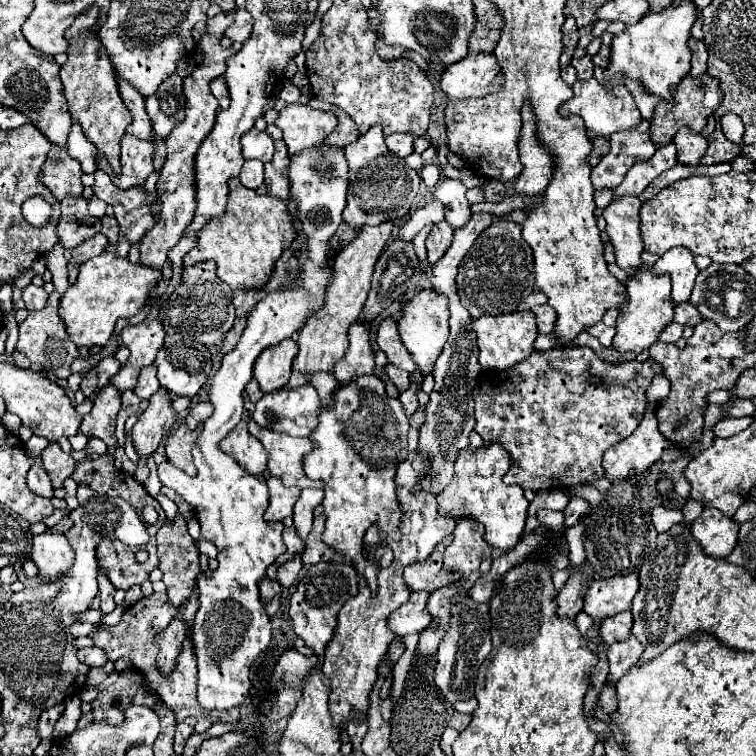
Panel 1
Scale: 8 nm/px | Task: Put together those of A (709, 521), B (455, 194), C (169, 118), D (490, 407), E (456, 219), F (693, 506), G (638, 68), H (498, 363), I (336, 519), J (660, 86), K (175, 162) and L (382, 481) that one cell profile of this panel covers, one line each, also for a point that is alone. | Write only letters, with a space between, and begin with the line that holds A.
A
B E
C
D
F
G J
H
I L
K

